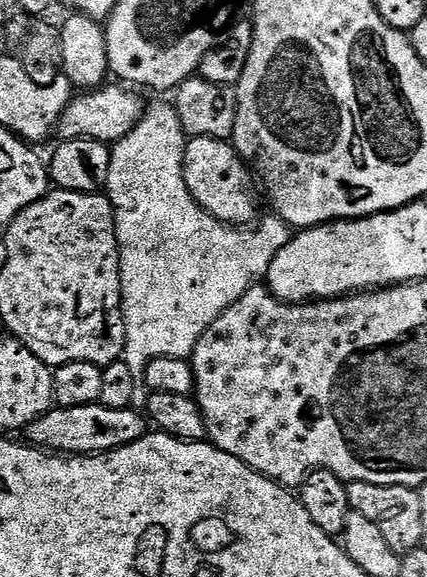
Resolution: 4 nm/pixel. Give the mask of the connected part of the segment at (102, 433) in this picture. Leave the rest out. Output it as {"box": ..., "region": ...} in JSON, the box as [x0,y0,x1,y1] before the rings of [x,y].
{"box":[25,405,149,456],"region":[[[101,405],[94,406],[78,406],[77,408],[53,408],[49,411],[45,416],[41,416],[37,420],[33,420],[30,424],[27,425],[25,431],[25,438],[28,443],[32,446],[38,446],[47,452],[58,452],[63,456],[82,456],[84,454],[106,454],[109,450],[116,450],[117,448],[121,448],[122,446],[128,446],[129,444],[133,444],[139,438],[143,437],[144,434],[148,433],[149,430],[149,422],[146,417],[142,413],[138,414],[138,409],[132,408],[126,410],[125,408],[105,408]]]}

